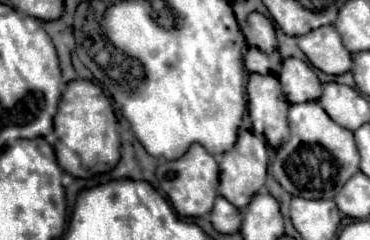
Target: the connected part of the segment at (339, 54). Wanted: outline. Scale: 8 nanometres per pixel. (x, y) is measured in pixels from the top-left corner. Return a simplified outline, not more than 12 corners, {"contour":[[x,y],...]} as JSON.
{"contour":[[334,26],[300,36],[310,64],[326,74],[352,66]]}

